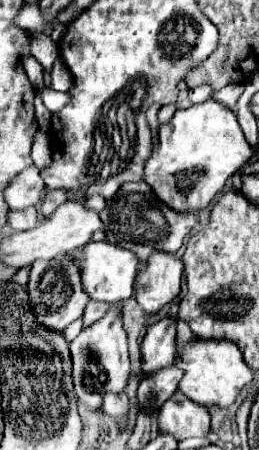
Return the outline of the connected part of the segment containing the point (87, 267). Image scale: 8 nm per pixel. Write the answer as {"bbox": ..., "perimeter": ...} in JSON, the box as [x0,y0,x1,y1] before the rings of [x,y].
{"bbox":[74,241,138,303],"perimeter":[[[90,241],[74,255],[74,261],[80,267],[82,289],[90,299],[104,303],[120,303],[132,297],[132,283],[138,273],[138,259],[132,251],[110,245],[106,241],[96,241],[96,243]]]}

